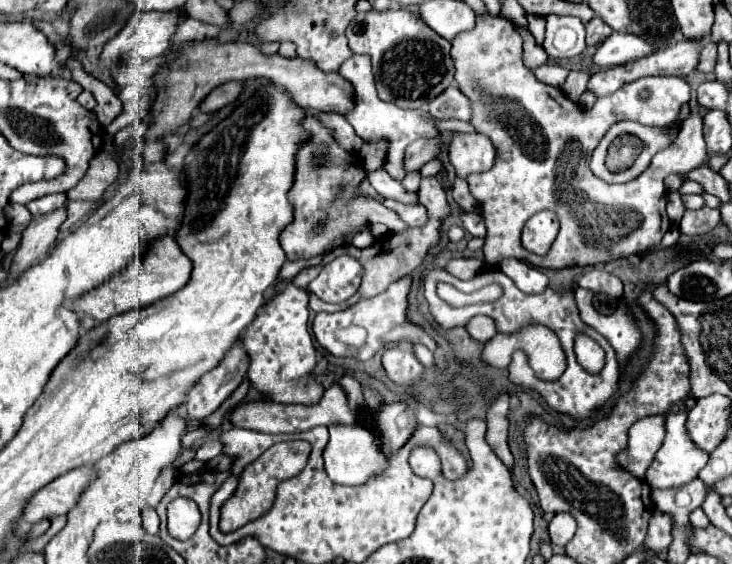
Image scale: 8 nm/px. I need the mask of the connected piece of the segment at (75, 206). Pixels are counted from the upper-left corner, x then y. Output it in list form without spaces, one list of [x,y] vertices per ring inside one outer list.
[[[69,200],[67,202],[67,220],[61,224],[61,232],[71,230],[89,210],[91,210],[93,202],[85,202],[85,200]]]

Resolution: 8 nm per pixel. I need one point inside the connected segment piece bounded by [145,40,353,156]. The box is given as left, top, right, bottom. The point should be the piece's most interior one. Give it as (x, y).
(207, 65)

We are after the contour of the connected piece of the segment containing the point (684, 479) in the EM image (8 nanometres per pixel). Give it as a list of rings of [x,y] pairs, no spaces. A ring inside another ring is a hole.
[[[669,412],[667,414],[667,418],[665,418],[667,434],[665,434],[663,446],[661,446],[661,450],[657,450],[653,464],[647,468],[647,474],[645,474],[645,480],[647,480],[649,486],[653,486],[653,488],[677,488],[677,486],[683,486],[683,484],[695,480],[697,472],[707,464],[709,454],[693,444],[685,424],[687,424],[687,414],[683,414],[683,412]]]

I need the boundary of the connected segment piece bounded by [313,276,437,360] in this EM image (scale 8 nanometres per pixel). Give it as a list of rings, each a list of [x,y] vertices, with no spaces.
[[[405,276],[405,278],[397,280],[393,286],[389,286],[383,294],[369,298],[369,300],[361,300],[361,302],[349,306],[347,310],[333,312],[333,314],[319,312],[313,320],[313,334],[315,334],[317,342],[335,356],[351,356],[357,360],[369,360],[387,342],[397,342],[397,340],[419,342],[419,344],[425,344],[429,350],[435,350],[437,344],[429,336],[429,332],[425,332],[423,328],[413,326],[405,320],[409,286],[411,286],[411,278]]]

